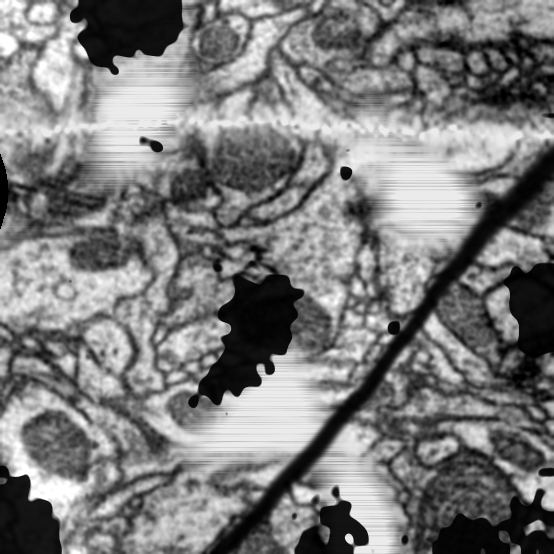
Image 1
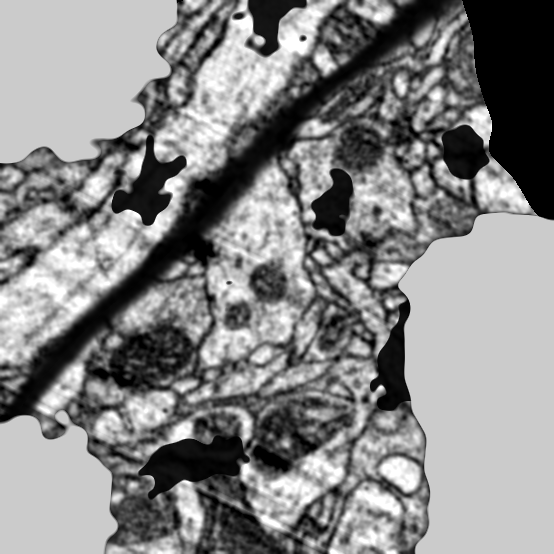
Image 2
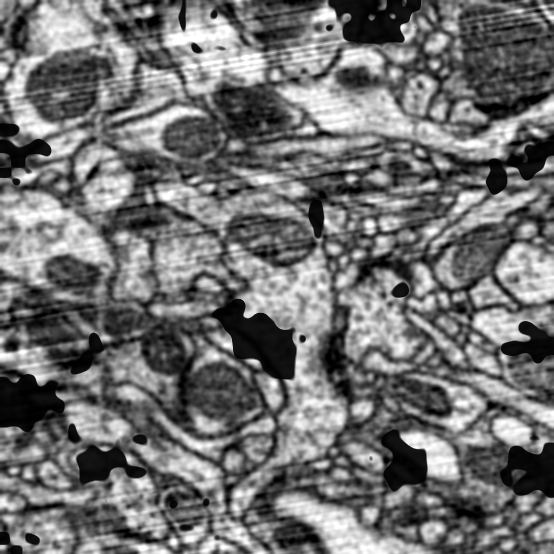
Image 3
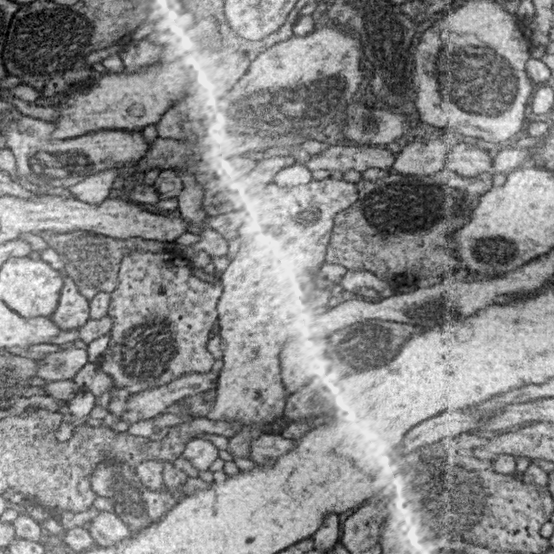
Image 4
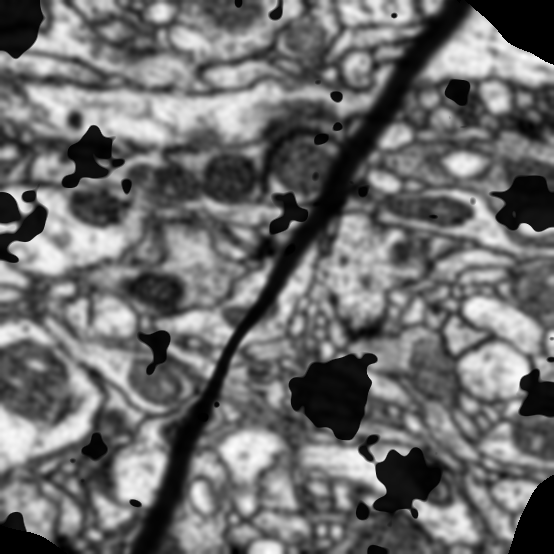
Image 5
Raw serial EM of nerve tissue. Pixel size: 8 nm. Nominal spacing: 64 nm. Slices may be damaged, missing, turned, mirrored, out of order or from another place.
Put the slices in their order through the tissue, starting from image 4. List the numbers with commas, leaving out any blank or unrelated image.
4, 2, 5, 3, 1

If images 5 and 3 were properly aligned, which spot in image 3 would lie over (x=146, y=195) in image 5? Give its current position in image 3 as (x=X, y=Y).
(x=104, y=302)

